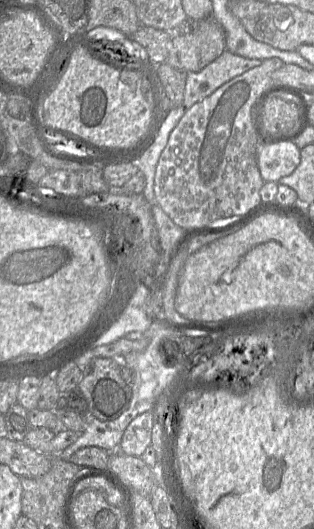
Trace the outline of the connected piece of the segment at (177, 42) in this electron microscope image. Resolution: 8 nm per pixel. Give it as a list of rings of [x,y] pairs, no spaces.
[[[202,19],[195,31],[172,35],[166,62],[178,70],[198,72],[225,49],[225,30],[221,24]]]

